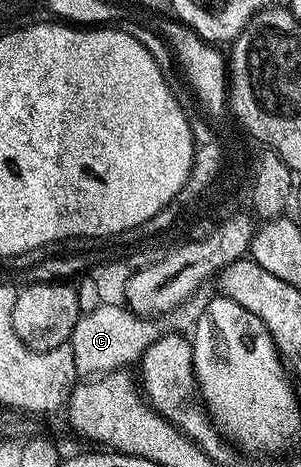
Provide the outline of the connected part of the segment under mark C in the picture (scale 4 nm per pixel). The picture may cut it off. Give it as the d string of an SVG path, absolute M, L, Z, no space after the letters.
M211 280L203 283L189 300L180 303L171 313L164 313L157 318L137 316L135 312L129 311L125 305L118 302L101 302L94 310L81 313L69 340L79 377L96 378L119 371L127 367L128 362L137 363L144 356L146 349L164 336L191 336L197 330L198 319L202 318L206 307L218 295L219 283Z

